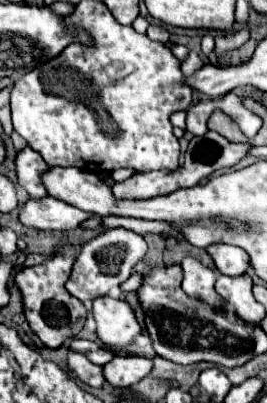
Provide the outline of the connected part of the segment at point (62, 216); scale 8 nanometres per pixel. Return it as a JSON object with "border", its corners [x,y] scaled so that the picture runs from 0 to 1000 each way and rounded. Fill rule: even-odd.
{"border":[[[176,484],[161,494],[109,494],[86,509],[71,543],[94,563],[243,573],[243,568],[288,568],[311,548],[341,543],[341,533],[243,499]]]}

